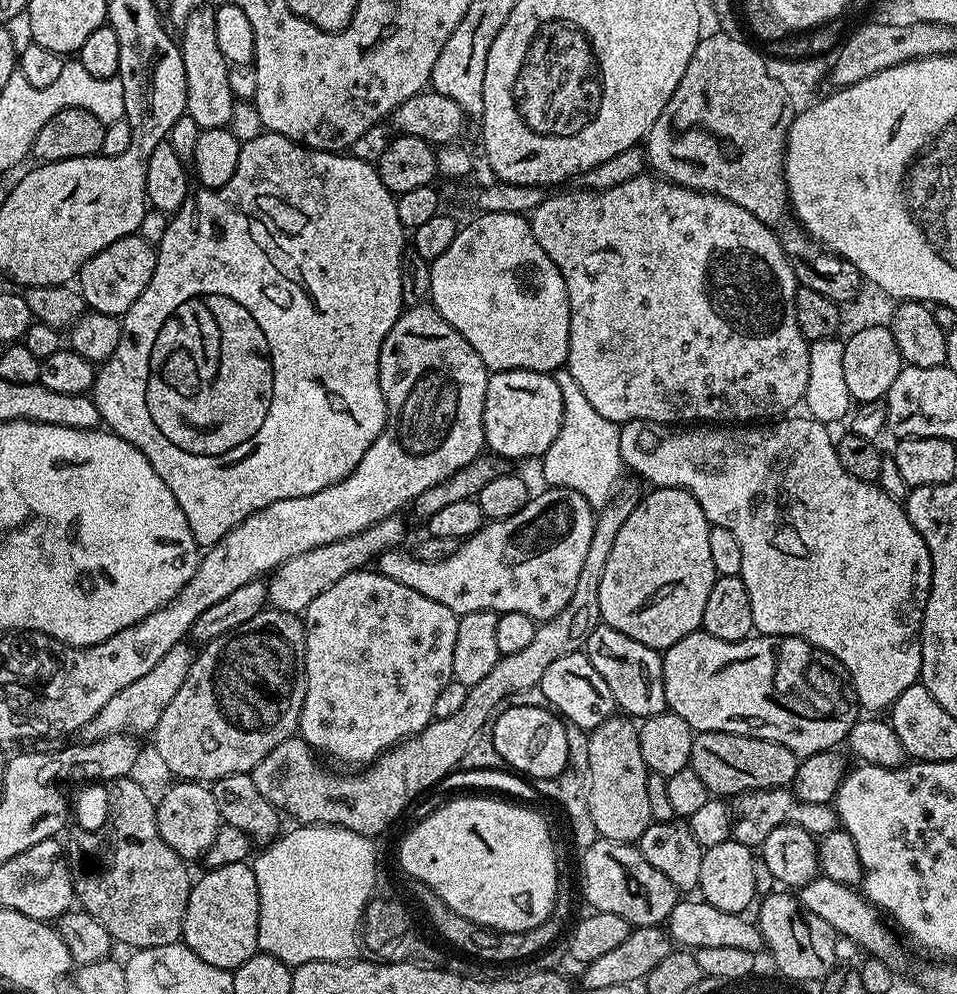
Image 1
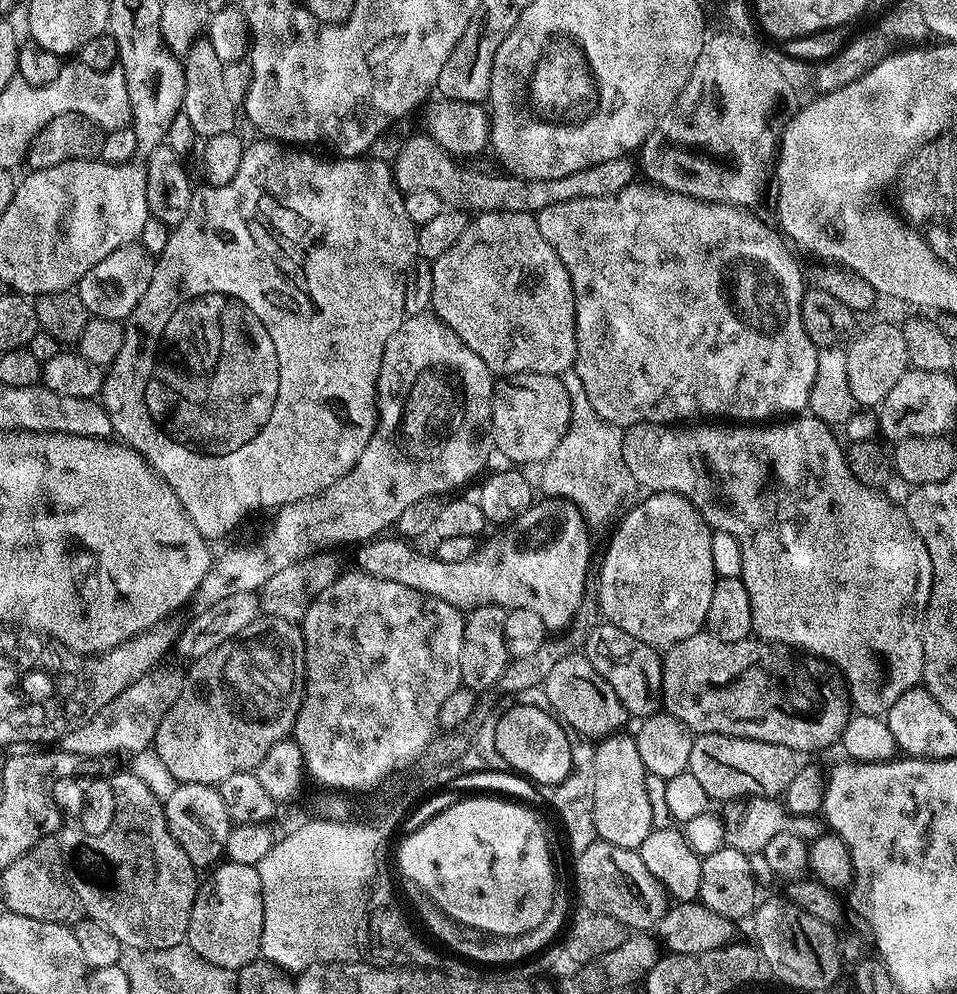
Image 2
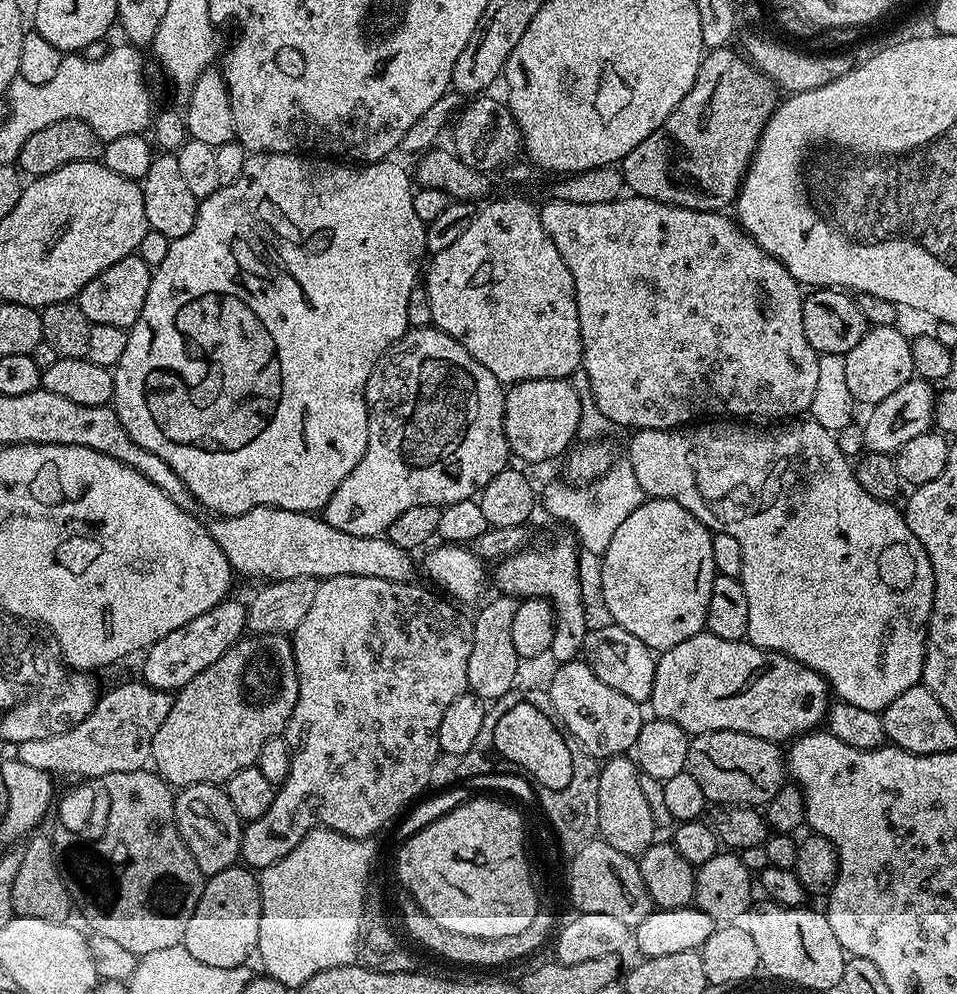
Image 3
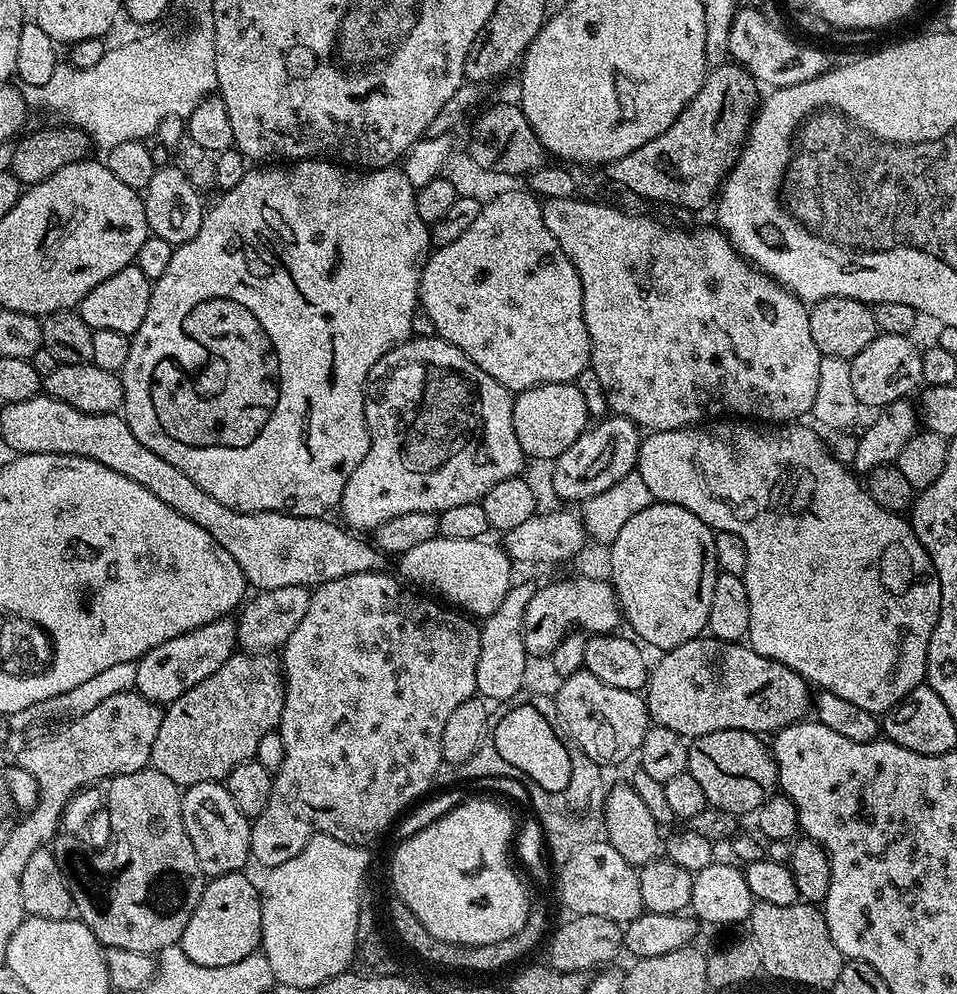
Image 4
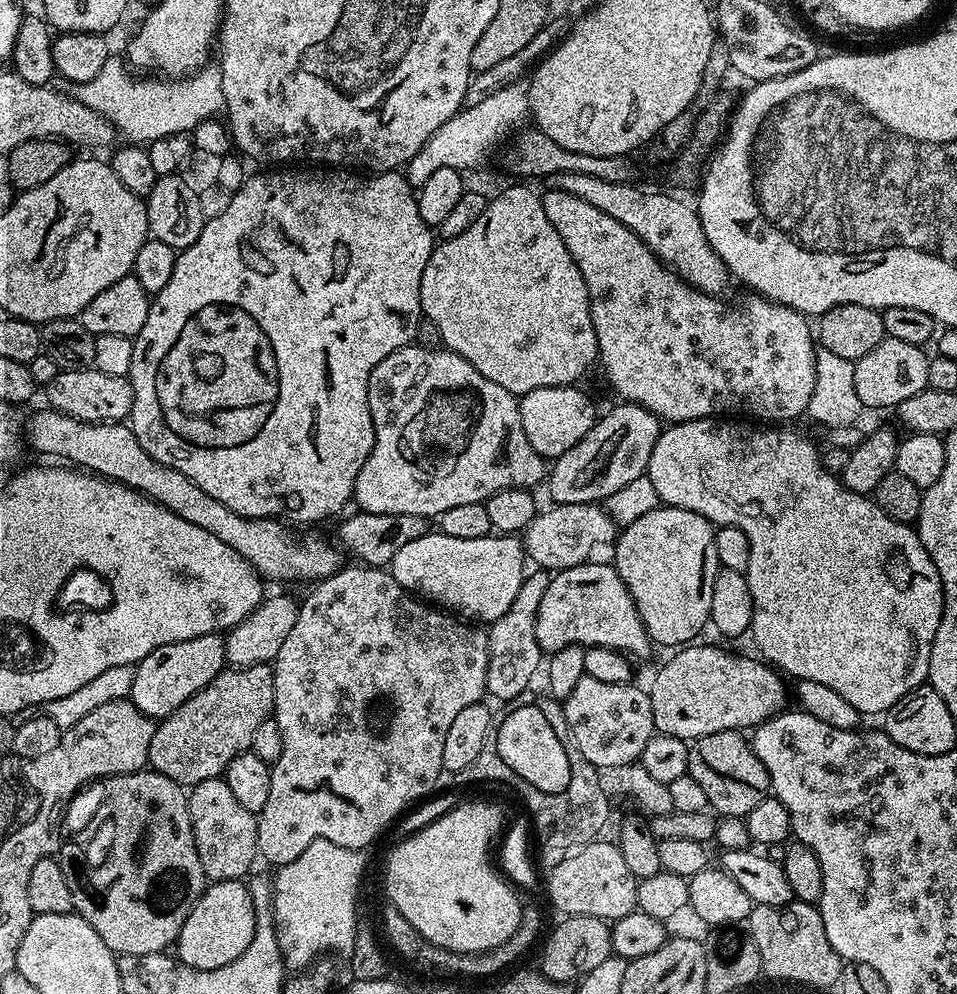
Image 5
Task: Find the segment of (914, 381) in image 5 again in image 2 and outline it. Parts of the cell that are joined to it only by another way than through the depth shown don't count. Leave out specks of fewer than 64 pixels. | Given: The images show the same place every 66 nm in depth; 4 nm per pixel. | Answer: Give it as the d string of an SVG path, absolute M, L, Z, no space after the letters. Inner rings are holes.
M899 323L872 324L862 332L853 335L847 345L846 378L849 380L850 393L853 394L855 403L872 410L879 406L886 394L890 394L890 390L894 390L898 378L908 372L910 365L906 354L904 329Z

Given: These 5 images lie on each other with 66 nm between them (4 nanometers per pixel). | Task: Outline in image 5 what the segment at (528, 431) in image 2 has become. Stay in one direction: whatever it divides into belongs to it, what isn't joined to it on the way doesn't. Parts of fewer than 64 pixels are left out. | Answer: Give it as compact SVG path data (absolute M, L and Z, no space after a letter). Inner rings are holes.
M565 386L562 388L539 388L538 390L530 390L525 396L519 397L520 417L522 418L522 430L526 430L526 438L530 442L530 446L534 446L534 450L539 456L545 458L555 458L570 450L575 443L581 442L592 427L595 426L598 419L598 411L592 405L592 400L584 392L579 392L579 387Z

